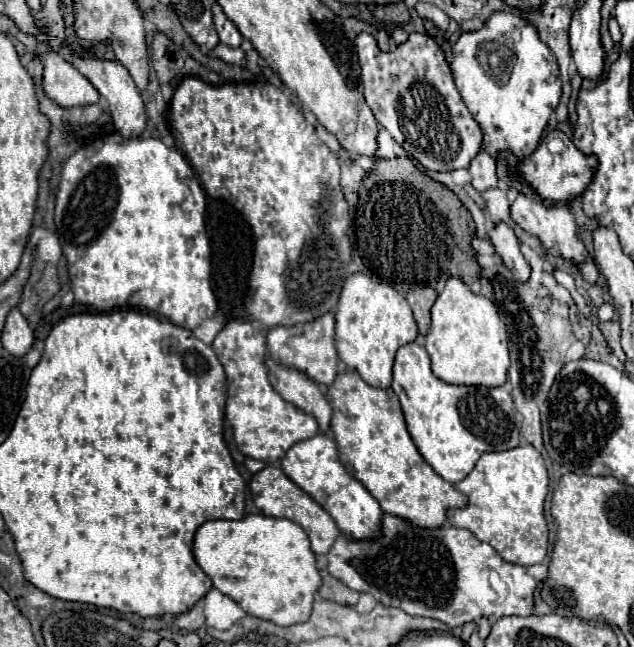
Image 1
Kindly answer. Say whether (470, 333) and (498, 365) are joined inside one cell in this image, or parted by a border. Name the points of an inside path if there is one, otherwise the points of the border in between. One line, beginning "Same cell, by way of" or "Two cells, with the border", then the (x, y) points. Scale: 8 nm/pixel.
Same cell, by way of (478, 338), (486, 352)

